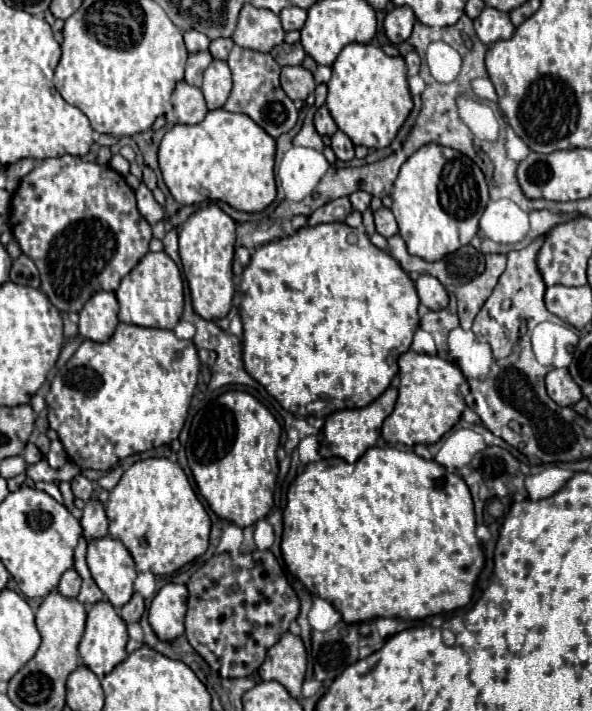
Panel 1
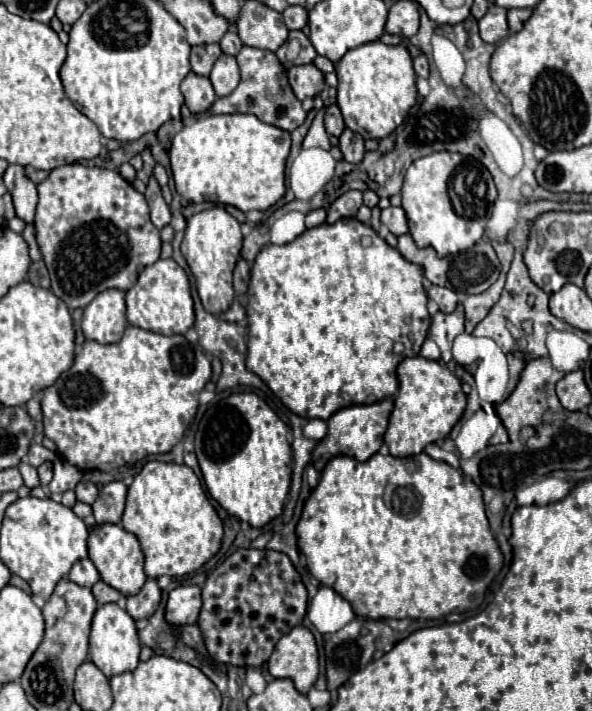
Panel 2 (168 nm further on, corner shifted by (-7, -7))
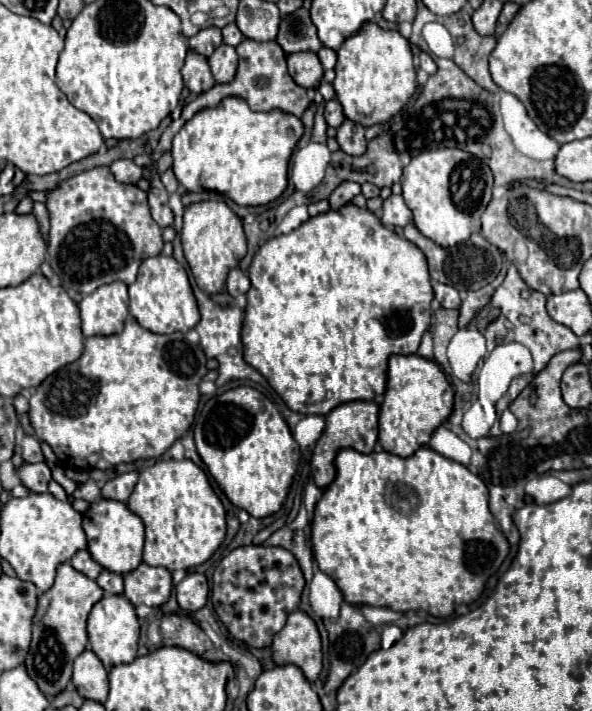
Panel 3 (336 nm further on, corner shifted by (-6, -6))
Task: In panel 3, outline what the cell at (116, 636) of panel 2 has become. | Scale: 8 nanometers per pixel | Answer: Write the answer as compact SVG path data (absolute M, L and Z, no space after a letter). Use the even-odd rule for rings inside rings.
M103 596L91 610L87 622L89 646L103 662L107 670L119 664L129 664L137 658L137 640L139 640L139 622L135 608L127 602L125 596Z

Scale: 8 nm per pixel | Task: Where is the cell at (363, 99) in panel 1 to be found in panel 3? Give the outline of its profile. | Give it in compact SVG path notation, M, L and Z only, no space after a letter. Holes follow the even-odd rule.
M375 22L365 24L355 36L343 42L343 46L337 52L337 64L335 64L335 82L333 88L337 92L337 100L343 106L343 114L365 128L383 124L391 120L415 94L417 80L415 80L415 66L413 66L413 54L409 48L409 42L397 32L397 30L381 30Z

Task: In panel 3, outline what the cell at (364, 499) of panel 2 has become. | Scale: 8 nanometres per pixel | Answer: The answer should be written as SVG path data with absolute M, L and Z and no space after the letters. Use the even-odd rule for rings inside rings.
M349 448L349 450L341 450L337 454L335 468L337 468L335 480L323 490L323 496L315 506L313 524L311 524L311 532L313 532L311 540L313 540L313 556L317 560L319 570L323 570L329 578L335 580L335 584L343 592L343 598L347 604L351 604L351 606L383 606L383 608L391 608L395 612L425 610L431 616L447 618L455 612L455 608L459 604L471 604L471 602L479 600L487 578L499 570L505 556L509 554L509 544L507 544L507 552L505 552L505 536L501 534L501 530L497 526L495 526L495 536L493 536L493 516L487 506L489 492L477 474L471 474L463 464L443 458L441 454L437 454L431 448L419 448L409 458L401 458L401 456L395 456L389 452L361 454L361 452Z

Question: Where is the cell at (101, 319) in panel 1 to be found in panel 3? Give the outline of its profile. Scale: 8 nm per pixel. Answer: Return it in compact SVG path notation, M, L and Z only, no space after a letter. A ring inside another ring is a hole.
M111 282L99 286L93 294L83 296L79 302L83 336L111 336L121 334L129 314L127 284Z

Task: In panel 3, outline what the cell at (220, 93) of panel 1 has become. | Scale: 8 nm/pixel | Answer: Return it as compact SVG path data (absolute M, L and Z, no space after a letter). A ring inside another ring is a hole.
M221 44L209 58L209 68L217 84L227 84L237 74L237 52L233 46Z

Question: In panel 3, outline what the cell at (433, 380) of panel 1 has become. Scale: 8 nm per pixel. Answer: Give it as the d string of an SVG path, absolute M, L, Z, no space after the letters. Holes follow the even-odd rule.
M419 354L391 356L387 370L387 390L379 414L379 444L395 456L411 456L419 446L429 442L429 436L443 426L453 414L455 390L443 370Z

